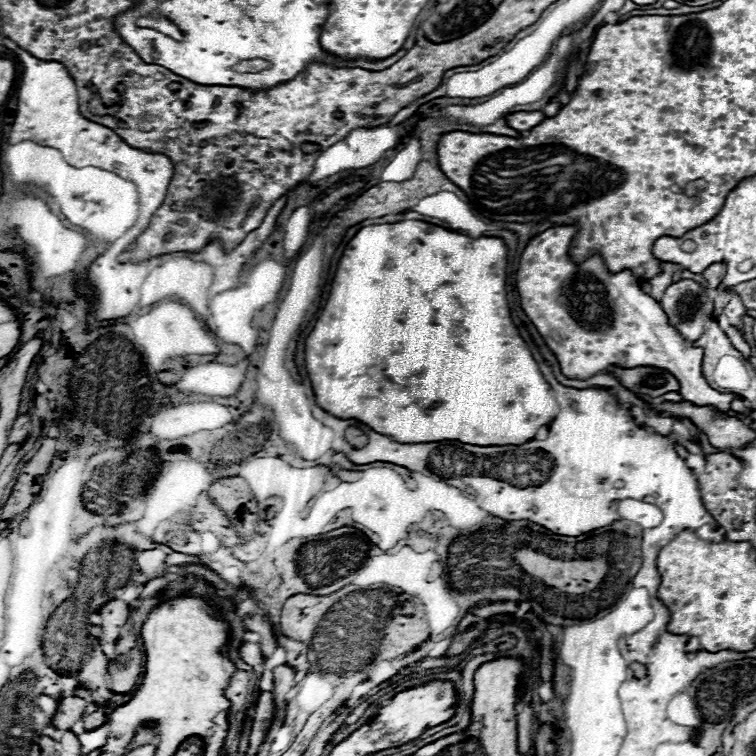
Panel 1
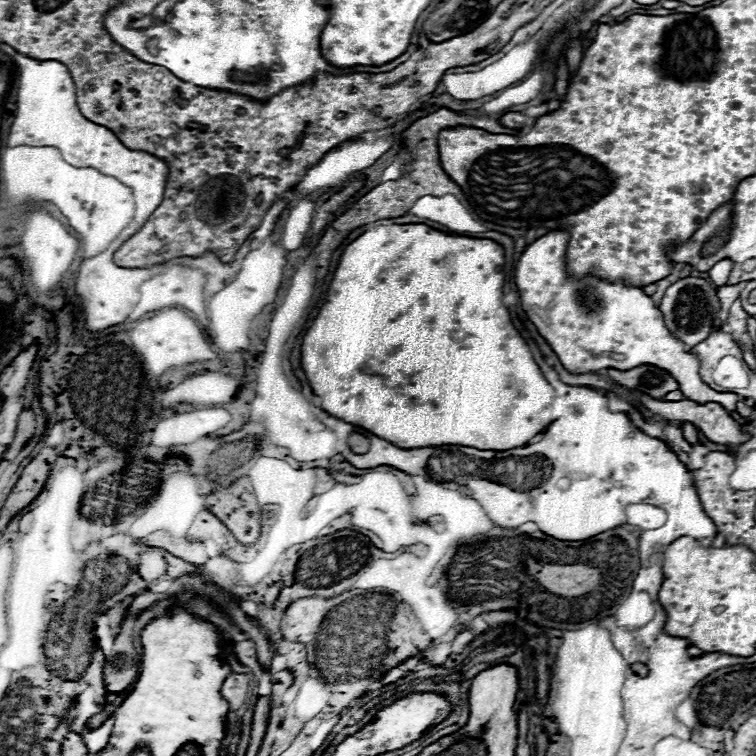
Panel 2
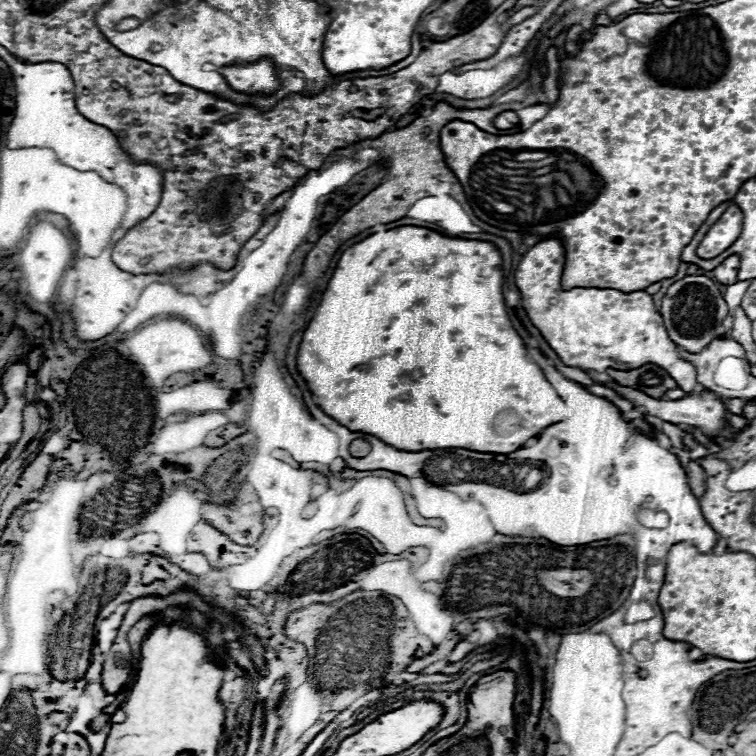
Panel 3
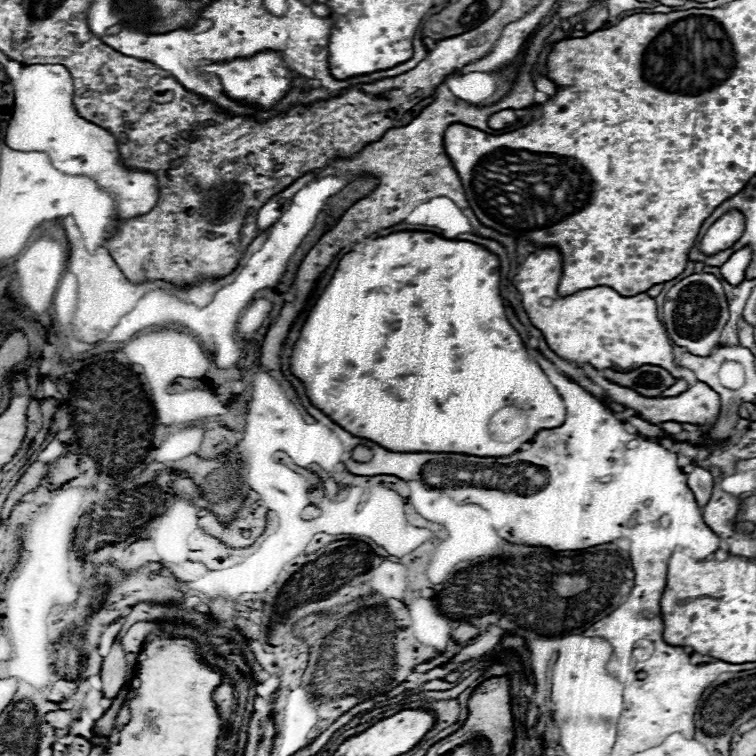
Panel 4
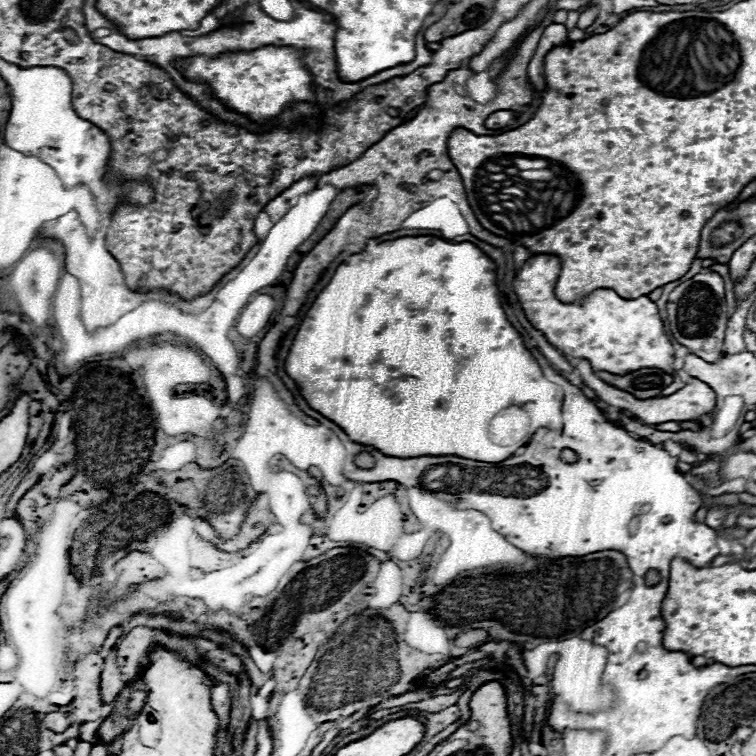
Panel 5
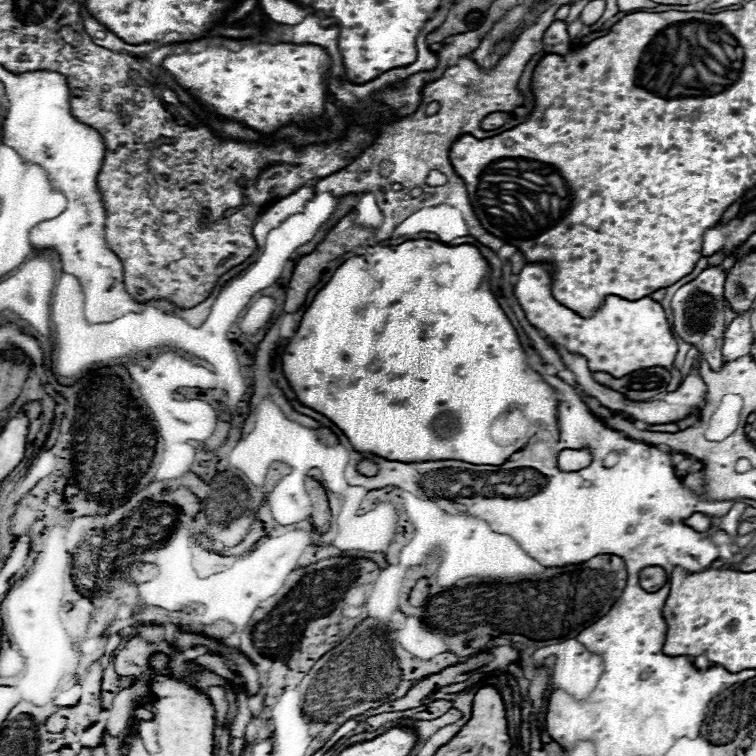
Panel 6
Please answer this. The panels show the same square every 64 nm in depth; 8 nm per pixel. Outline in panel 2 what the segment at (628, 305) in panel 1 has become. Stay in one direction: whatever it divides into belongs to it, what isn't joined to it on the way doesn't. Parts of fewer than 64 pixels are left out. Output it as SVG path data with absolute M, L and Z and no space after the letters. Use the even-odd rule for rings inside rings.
M552 230L532 242L516 264L516 286L522 298L522 308L538 328L540 336L558 354L566 370L582 374L604 368L632 370L632 366L654 364L676 378L686 398L692 398L694 402L720 402L726 410L736 410L736 404L744 398L738 394L708 390L708 386L700 382L698 358L688 352L680 340L672 338L670 330L664 326L662 312L642 288L610 284L592 276L584 280L568 278L564 260L566 244L568 232Z

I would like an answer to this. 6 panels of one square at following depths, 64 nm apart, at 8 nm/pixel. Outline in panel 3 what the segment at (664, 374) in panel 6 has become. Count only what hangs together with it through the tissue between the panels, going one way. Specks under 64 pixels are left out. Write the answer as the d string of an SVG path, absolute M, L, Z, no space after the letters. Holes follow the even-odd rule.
M644 364L636 370L628 370L628 372L614 370L614 368L608 368L606 372L620 386L630 386L652 398L660 398L660 396L664 396L666 390L678 386L666 370L662 370L660 366L654 366L654 364Z

